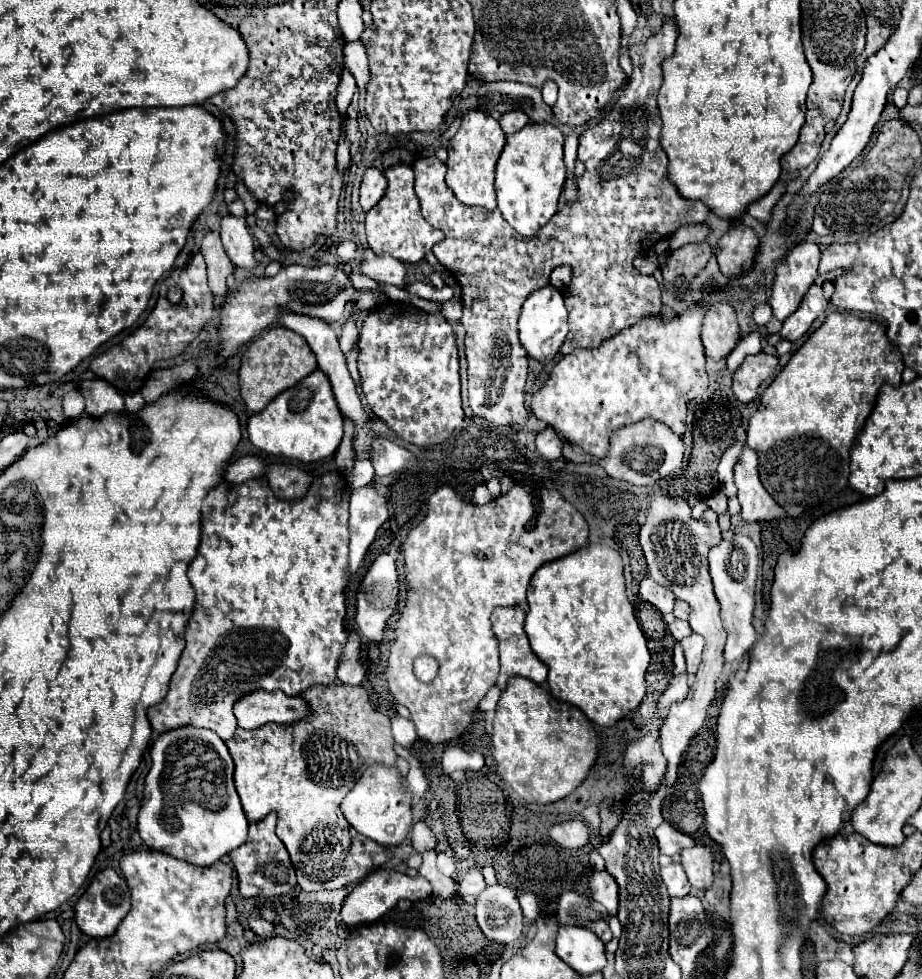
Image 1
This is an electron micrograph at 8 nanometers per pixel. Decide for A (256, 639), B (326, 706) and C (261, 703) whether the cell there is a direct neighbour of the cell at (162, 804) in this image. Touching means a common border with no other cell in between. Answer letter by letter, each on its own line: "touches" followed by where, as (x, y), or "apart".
A: touches (197, 727)
B: touches (234, 783)
C: apart

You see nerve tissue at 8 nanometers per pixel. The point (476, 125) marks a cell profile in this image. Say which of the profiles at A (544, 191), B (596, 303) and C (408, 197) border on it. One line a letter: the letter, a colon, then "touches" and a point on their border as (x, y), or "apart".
A: touches (495, 170)
B: touches (457, 198)
C: apart

